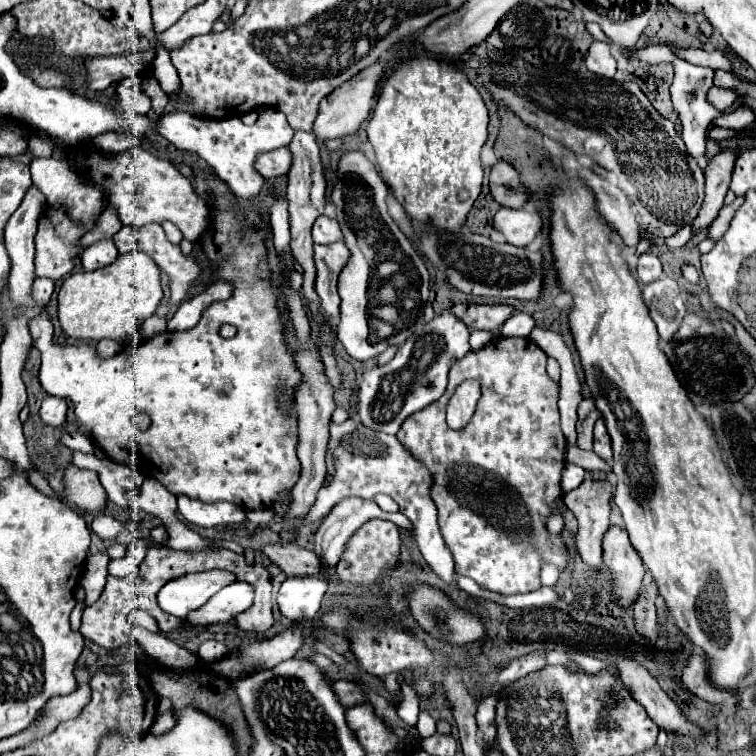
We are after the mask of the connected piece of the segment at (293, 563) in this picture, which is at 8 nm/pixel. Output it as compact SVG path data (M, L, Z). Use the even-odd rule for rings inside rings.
M271 544L263 548L265 556L275 562L287 576L321 576L323 564L315 552L297 544Z

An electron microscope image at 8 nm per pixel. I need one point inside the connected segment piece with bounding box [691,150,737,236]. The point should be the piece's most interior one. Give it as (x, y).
(718, 174)

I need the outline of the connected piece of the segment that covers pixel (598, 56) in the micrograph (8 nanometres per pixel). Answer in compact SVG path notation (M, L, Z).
M593 42L587 56L585 66L589 72L605 78L613 78L617 70L617 60L613 56L613 48L607 42Z

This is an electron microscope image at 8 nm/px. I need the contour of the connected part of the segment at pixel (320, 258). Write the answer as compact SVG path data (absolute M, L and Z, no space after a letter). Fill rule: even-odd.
M345 242L315 246L315 264L317 264L315 290L321 298L323 312L333 322L339 318L339 302L341 302L337 294L337 280L347 260L349 260L349 248L345 246Z

